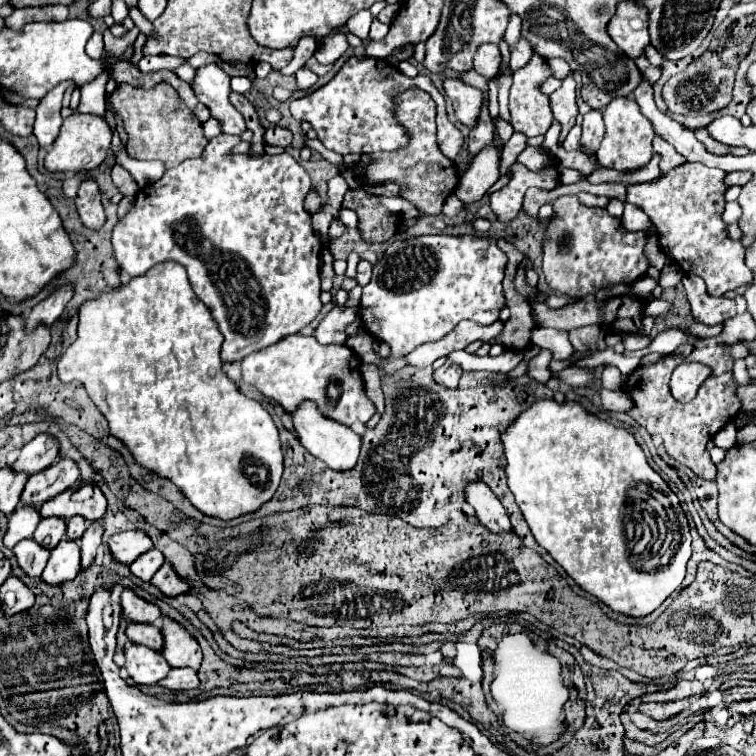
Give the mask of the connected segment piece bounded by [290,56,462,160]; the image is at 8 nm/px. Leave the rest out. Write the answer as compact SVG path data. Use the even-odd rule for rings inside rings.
M350 56L346 60L346 64L338 70L338 74L328 84L324 84L322 88L318 88L316 92L312 92L304 98L292 100L290 112L296 120L308 122L316 130L318 140L328 150L334 150L338 154L360 154L360 156L380 152L380 150L390 152L390 150L398 150L398 148L406 146L406 142L408 142L404 128L394 118L392 98L412 86L428 92L432 96L432 100L436 102L436 108L438 108L436 140L438 140L438 146L444 152L444 156L454 160L454 156L462 148L462 134L448 120L446 102L444 102L444 96L440 94L440 90L432 84L432 80L428 76L418 74L416 78L408 78L396 66L388 64L386 60Z

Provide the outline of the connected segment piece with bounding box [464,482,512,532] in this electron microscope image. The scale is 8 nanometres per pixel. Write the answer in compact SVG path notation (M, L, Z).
M470 482L464 492L466 492L466 502L476 510L478 520L486 528L490 528L492 532L512 530L512 524L504 506L484 482Z

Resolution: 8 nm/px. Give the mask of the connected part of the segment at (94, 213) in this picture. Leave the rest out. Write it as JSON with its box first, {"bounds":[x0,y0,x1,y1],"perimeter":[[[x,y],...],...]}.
{"bounds":[76,180,104,230],"perimeter":[[[82,180],[76,196],[76,208],[82,222],[92,230],[98,230],[104,224],[104,208],[100,198],[102,194],[98,184],[94,180]]]}

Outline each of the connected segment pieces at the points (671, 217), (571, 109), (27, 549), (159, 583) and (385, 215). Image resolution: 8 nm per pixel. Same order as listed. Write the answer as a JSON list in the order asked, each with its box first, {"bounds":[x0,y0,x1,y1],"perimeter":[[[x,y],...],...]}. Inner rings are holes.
[{"bounds":[626,162,754,296],"perimeter":[[[684,162],[684,166],[676,166],[656,180],[630,184],[626,188],[626,202],[638,206],[650,216],[658,232],[660,248],[670,262],[680,266],[684,272],[700,276],[712,296],[736,292],[742,286],[750,286],[754,280],[754,274],[744,264],[744,246],[740,246],[740,240],[728,236],[726,222],[722,220],[726,206],[724,196],[728,192],[724,178],[724,170]]]},{"bounds":[550,74,578,146],"perimeter":[[[568,74],[562,82],[562,86],[550,94],[550,106],[552,106],[553,117],[562,124],[562,132],[560,132],[560,140],[558,146],[562,146],[568,130],[574,126],[574,118],[578,114],[578,106],[576,106],[576,82],[572,78],[572,74]]]},{"bounds":[14,538,50,578],"perimeter":[[[24,538],[24,542],[18,542],[18,544],[14,546],[14,554],[16,554],[16,558],[18,558],[20,568],[22,568],[28,576],[36,578],[36,576],[42,574],[44,562],[48,562],[50,550],[44,550],[42,546],[36,546],[36,542],[32,542],[30,538]]]},{"bounds":[150,562,190,596],"perimeter":[[[164,562],[164,564],[160,566],[160,570],[152,576],[150,582],[152,582],[156,588],[160,588],[160,592],[166,594],[166,596],[178,596],[178,594],[190,590],[188,582],[186,582],[184,578],[180,578],[180,576],[172,570],[172,566],[168,566],[168,562]]]},{"bounds":[342,188,400,242],"perimeter":[[[364,188],[348,190],[342,206],[358,214],[358,230],[364,242],[388,242],[398,230],[400,218],[384,210]]]}]

